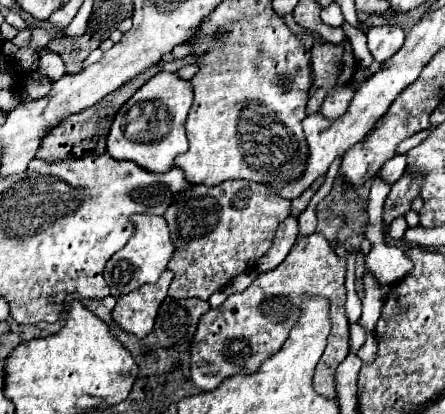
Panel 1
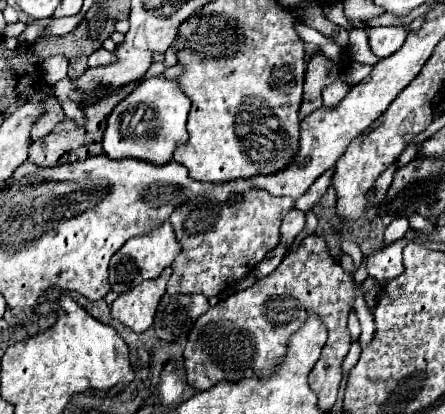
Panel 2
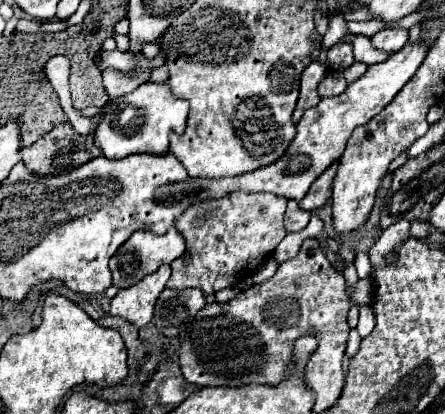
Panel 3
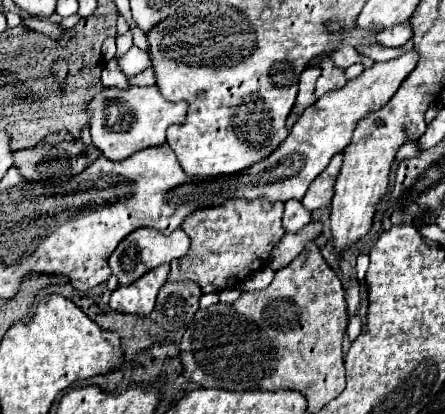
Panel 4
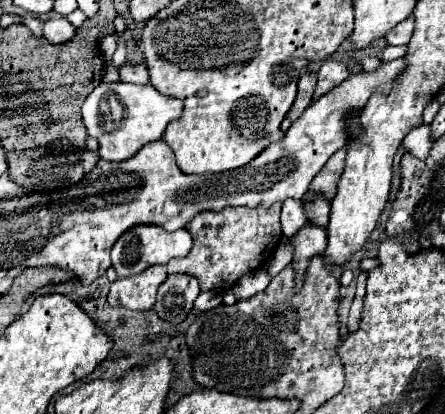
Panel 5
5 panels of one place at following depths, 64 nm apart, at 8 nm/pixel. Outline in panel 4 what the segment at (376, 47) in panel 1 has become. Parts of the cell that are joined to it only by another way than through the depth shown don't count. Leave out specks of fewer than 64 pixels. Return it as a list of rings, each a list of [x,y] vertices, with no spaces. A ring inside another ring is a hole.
[[[402,22],[402,24],[396,24],[392,28],[384,28],[382,32],[376,34],[376,42],[380,46],[388,46],[388,48],[400,48],[404,46],[410,36],[412,36],[412,26],[408,22]]]

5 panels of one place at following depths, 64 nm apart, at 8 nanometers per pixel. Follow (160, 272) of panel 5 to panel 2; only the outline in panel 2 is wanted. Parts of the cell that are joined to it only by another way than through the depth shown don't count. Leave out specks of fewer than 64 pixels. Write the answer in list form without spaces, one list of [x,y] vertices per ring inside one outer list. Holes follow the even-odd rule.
[[[166,268],[156,280],[146,280],[132,288],[132,292],[120,294],[112,304],[112,318],[120,320],[134,332],[144,332],[152,326],[160,298],[166,294],[166,282],[172,276],[172,268]]]

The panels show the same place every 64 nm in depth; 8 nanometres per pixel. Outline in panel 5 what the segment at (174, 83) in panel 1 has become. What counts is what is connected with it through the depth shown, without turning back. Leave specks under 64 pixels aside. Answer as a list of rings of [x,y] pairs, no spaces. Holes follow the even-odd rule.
[[[102,82],[82,104],[82,120],[86,124],[88,136],[98,140],[98,154],[110,162],[122,162],[134,156],[142,146],[156,142],[164,136],[166,126],[180,118],[184,102],[176,98],[166,98],[150,84],[136,86],[124,82]]]

